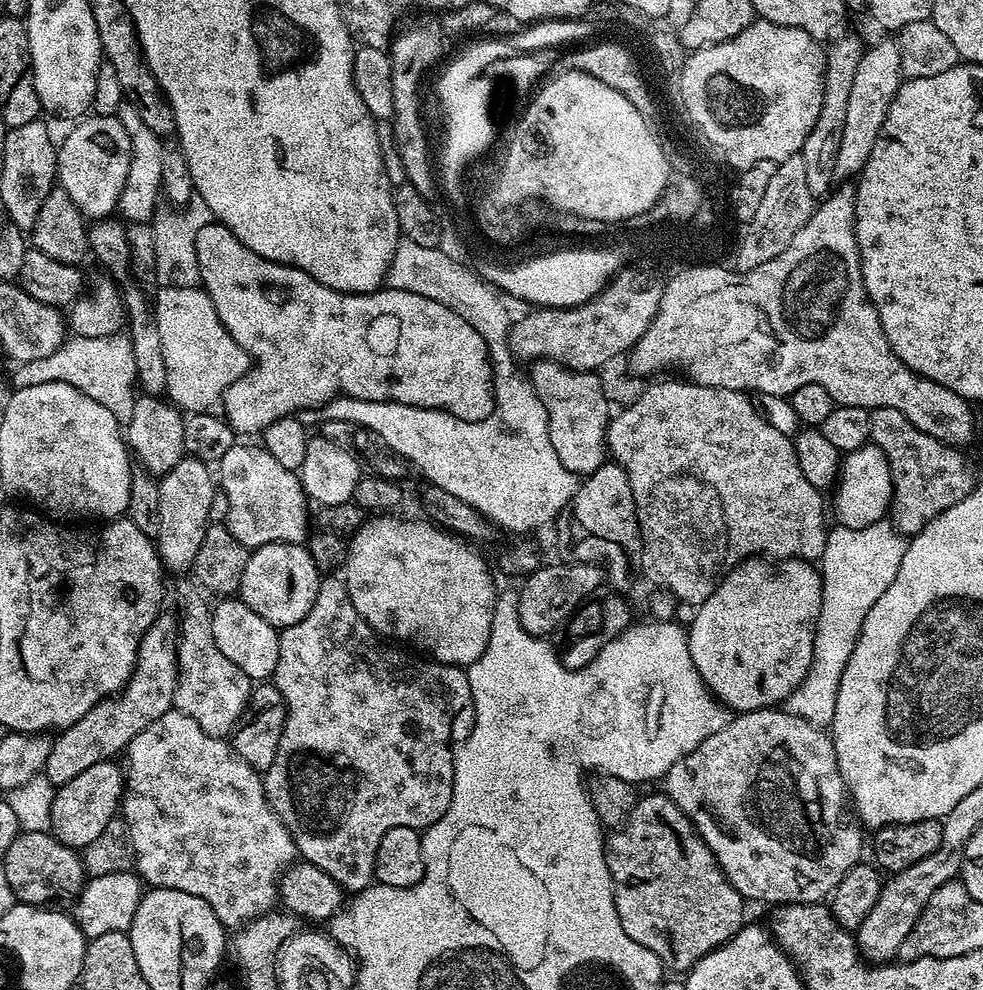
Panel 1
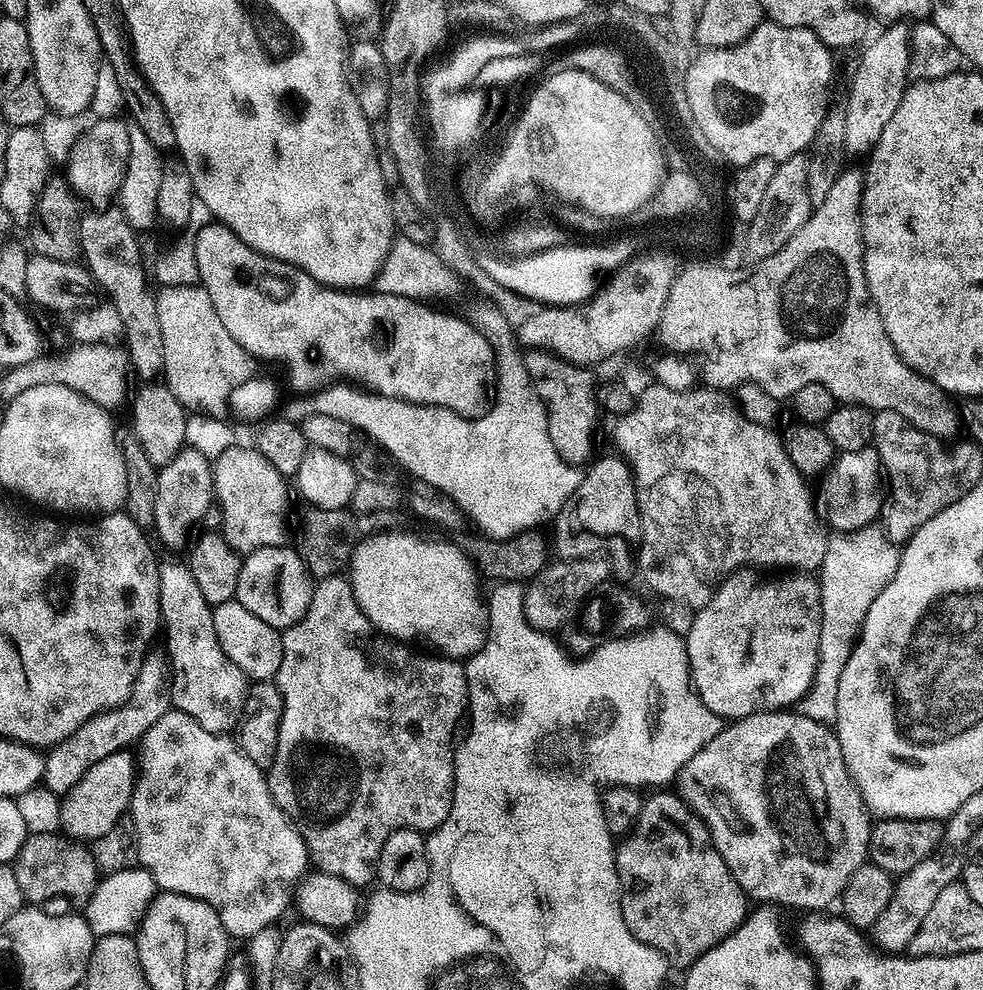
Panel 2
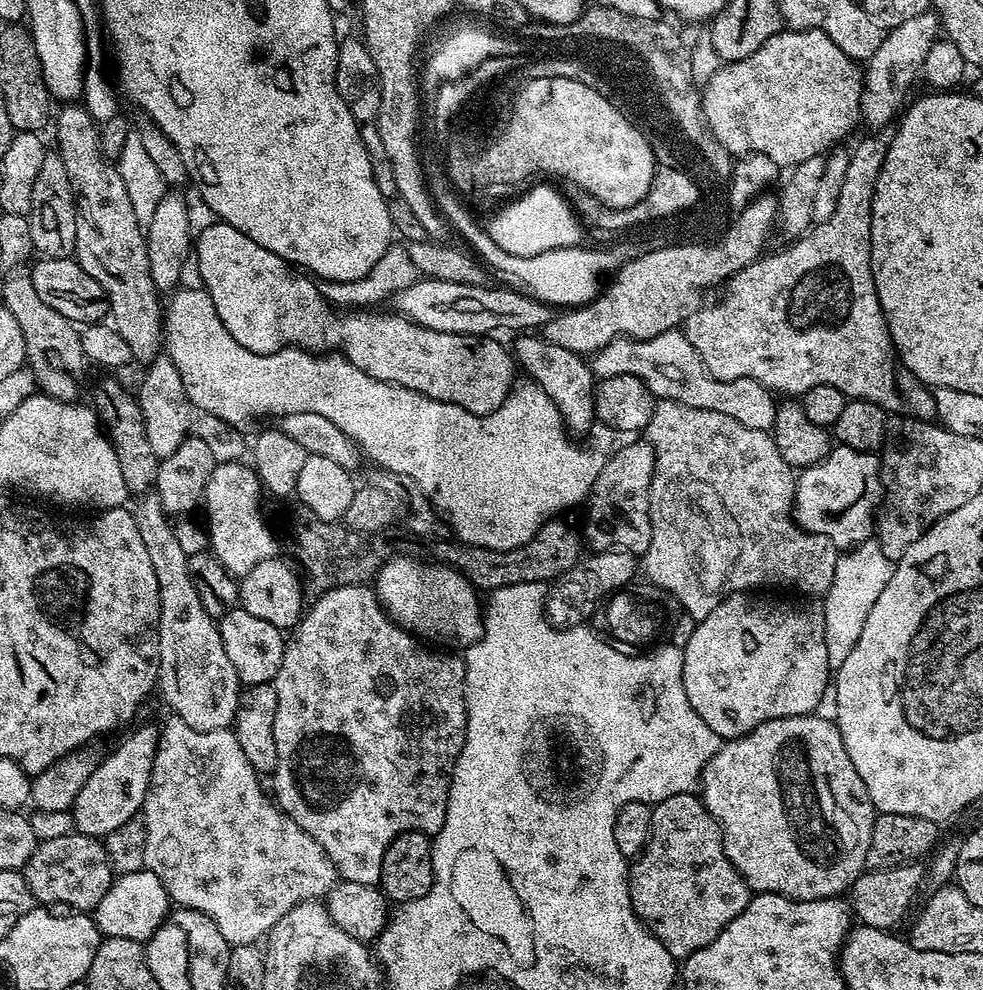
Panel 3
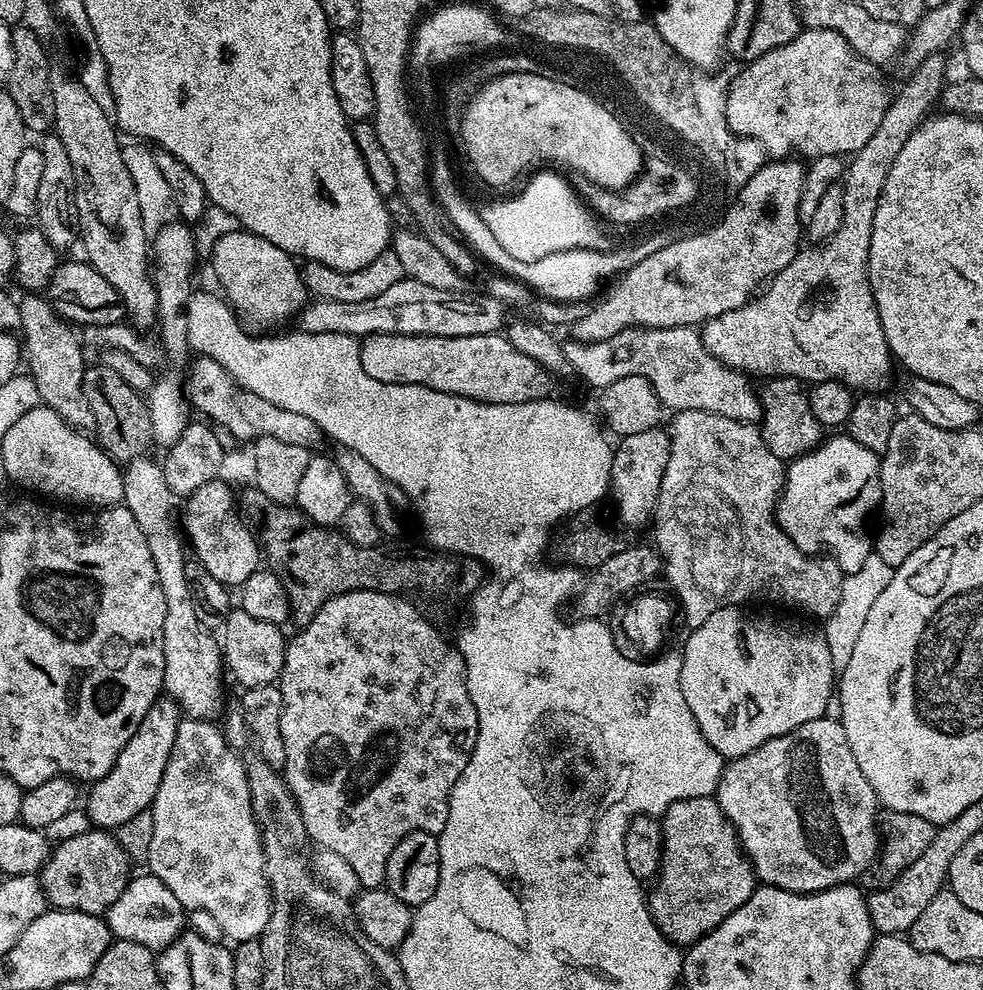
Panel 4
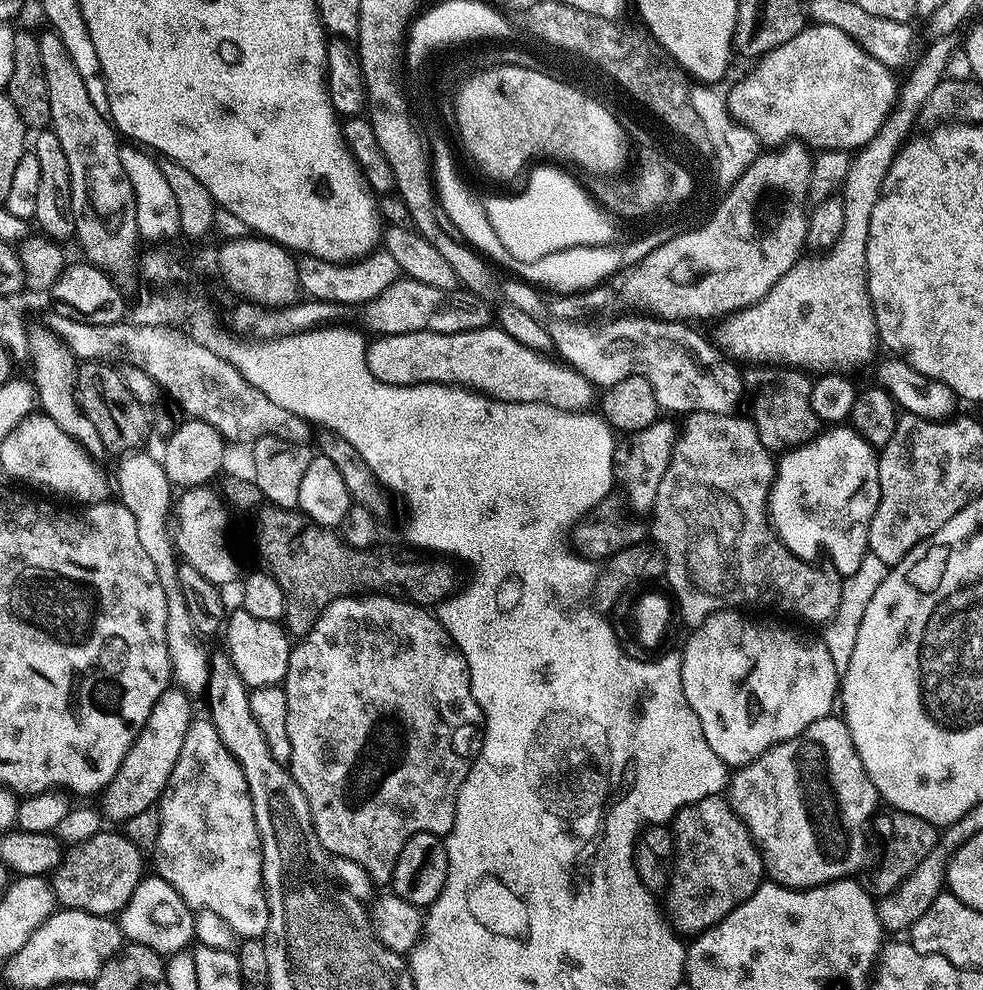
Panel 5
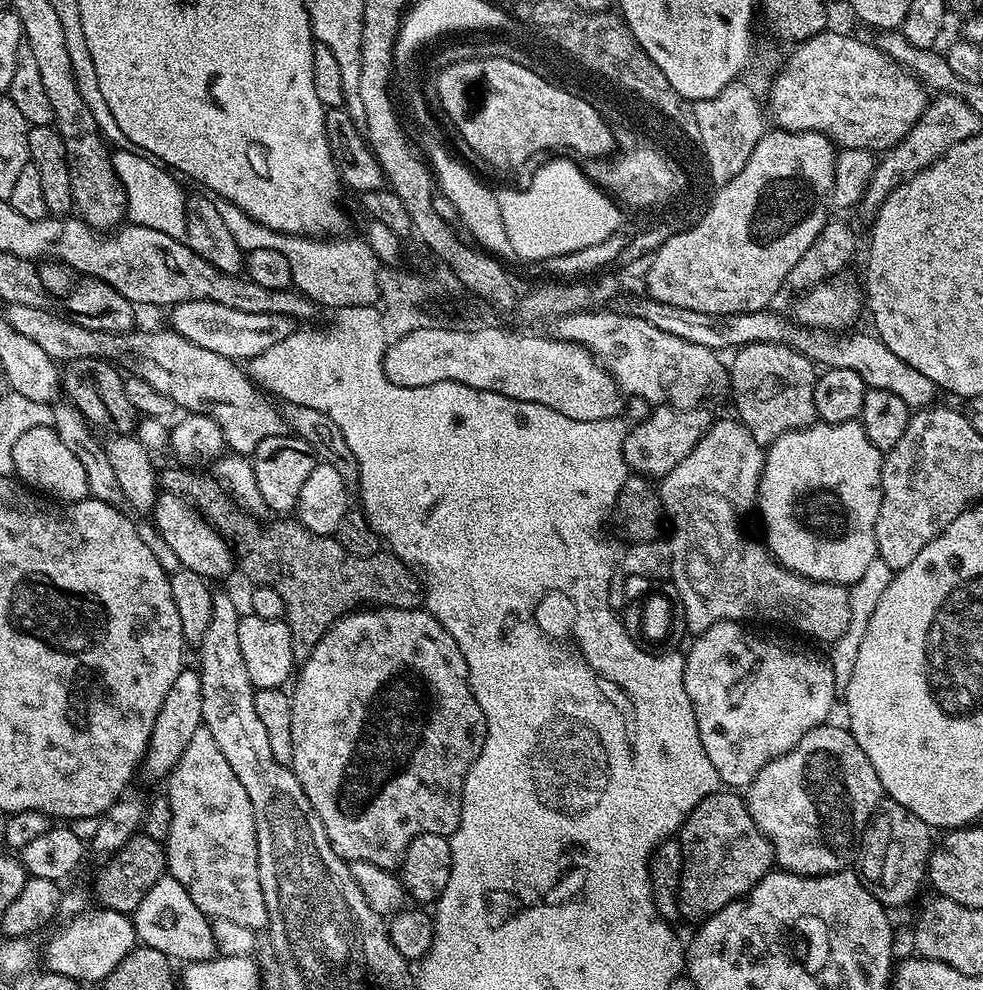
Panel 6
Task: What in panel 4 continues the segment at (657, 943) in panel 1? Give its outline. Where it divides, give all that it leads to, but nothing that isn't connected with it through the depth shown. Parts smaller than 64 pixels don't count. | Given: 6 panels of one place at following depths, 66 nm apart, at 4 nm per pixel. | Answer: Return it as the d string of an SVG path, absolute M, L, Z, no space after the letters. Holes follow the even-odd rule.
M712 796L676 800L665 810L660 820L660 829L664 835L664 853L660 858L659 873L651 885L653 888L647 893L648 909L658 930L662 930L670 943L691 946L726 918L730 918L738 906L747 902L750 894L758 887L756 871L752 869L748 856L740 846L736 828Z

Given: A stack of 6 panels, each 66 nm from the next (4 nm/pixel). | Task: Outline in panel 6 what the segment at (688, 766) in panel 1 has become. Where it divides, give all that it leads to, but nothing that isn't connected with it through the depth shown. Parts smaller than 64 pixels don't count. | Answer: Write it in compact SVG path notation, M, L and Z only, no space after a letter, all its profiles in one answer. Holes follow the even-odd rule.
M825 722L816 728L810 729L806 734L802 734L802 738L789 752L774 758L766 766L762 766L762 770L758 770L758 774L746 789L748 812L754 818L758 830L762 830L764 837L771 842L775 863L783 871L793 872L799 876L825 876L831 872L845 871L851 865L848 863L856 856L856 847L860 844L860 835L863 834L864 827L867 824L869 827L874 813L881 807L882 801L885 799L884 788L880 784L880 779L878 778L878 773L874 770L874 765L870 763L870 758L866 758L866 750L862 750L862 746L858 746L858 742L853 738L851 731L847 727L841 726L839 728L838 725L832 723Z

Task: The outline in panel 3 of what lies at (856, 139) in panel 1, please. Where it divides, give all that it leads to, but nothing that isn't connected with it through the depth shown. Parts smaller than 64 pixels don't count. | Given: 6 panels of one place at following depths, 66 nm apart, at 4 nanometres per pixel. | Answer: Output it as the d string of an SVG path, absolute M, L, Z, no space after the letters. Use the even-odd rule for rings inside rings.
M932 10L917 14L915 18L902 22L902 26L887 29L882 46L874 50L874 54L862 68L864 89L860 99L860 118L865 125L868 123L872 127L869 129L884 130L888 123L891 125L901 115L909 99L908 91L911 90L916 76L918 80L921 75L926 54L930 52L930 46L941 32L940 17Z

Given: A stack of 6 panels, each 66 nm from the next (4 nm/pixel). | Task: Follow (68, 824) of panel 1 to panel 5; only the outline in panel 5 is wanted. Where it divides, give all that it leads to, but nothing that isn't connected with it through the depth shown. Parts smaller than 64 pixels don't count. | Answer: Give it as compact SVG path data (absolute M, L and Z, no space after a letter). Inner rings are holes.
M170 686L161 698L154 704L146 726L143 727L134 746L123 759L118 774L114 776L102 793L104 799L103 815L108 819L118 821L118 824L153 807L160 799L168 784L169 776L173 773L178 755L182 752L182 744L186 732L194 719L191 697L189 693L178 686Z

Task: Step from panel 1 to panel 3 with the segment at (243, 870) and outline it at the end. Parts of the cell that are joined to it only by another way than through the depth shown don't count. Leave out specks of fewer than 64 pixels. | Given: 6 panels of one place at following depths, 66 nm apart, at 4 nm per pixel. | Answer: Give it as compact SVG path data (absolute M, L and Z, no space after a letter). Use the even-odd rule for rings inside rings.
M174 715L167 717L164 725L159 725L159 740L157 752L154 754L153 772L150 774L149 788L146 790L145 802L142 809L142 821L145 826L145 858L144 868L153 872L162 882L162 886L168 892L169 901L175 902L181 908L193 908L202 914L206 914L222 930L222 938L231 946L233 944L254 944L261 938L267 937L269 930L276 925L282 914L289 912L295 904L301 904L304 900L314 900L327 897L328 892L338 883L336 863L327 856L298 826L271 799L264 797L264 788L260 785L261 777L250 766L246 754L242 754L242 746L238 746L238 738L235 731L223 728L222 730L194 730L182 718Z

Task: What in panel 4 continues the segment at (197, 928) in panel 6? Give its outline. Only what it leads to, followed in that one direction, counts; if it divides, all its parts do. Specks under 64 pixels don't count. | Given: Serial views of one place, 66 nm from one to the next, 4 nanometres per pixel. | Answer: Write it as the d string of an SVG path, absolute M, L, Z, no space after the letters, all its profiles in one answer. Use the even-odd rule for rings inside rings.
M151 874L143 875L133 875L122 894L118 894L118 898L109 906L106 913L108 929L115 939L138 942L153 950L163 950L185 931L186 910L178 902L178 898L174 898L174 894L166 890L160 879Z

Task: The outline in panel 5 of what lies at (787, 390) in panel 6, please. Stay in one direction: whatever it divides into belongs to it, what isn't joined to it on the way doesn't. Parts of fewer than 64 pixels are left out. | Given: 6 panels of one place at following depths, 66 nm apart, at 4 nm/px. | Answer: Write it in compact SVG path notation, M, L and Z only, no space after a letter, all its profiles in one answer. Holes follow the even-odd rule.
M752 366L746 372L747 387L756 388L752 396L752 425L758 430L758 438L762 438L762 446L766 446L773 454L783 453L789 448L813 440L821 431L822 421L814 414L814 406L810 406L810 390L812 380L807 371L789 366Z

